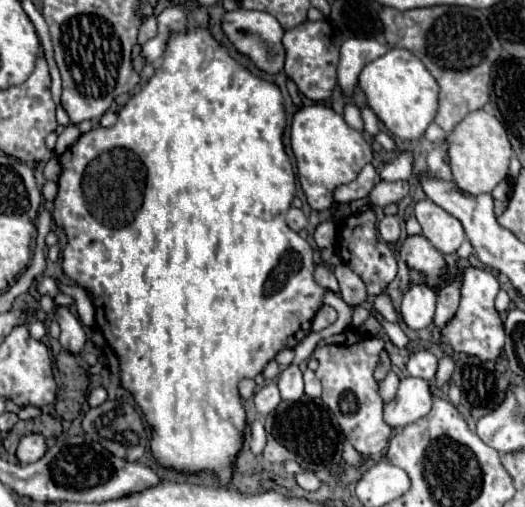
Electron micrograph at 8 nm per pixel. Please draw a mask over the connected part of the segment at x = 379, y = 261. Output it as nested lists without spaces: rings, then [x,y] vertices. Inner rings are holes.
[[[365,211],[361,215],[353,215],[345,221],[343,231],[341,231],[341,241],[337,245],[339,257],[341,261],[351,267],[367,285],[369,295],[379,295],[397,275],[397,261],[391,253],[391,249],[387,247],[387,243],[383,243],[377,235],[375,229],[375,213],[373,211]]]

